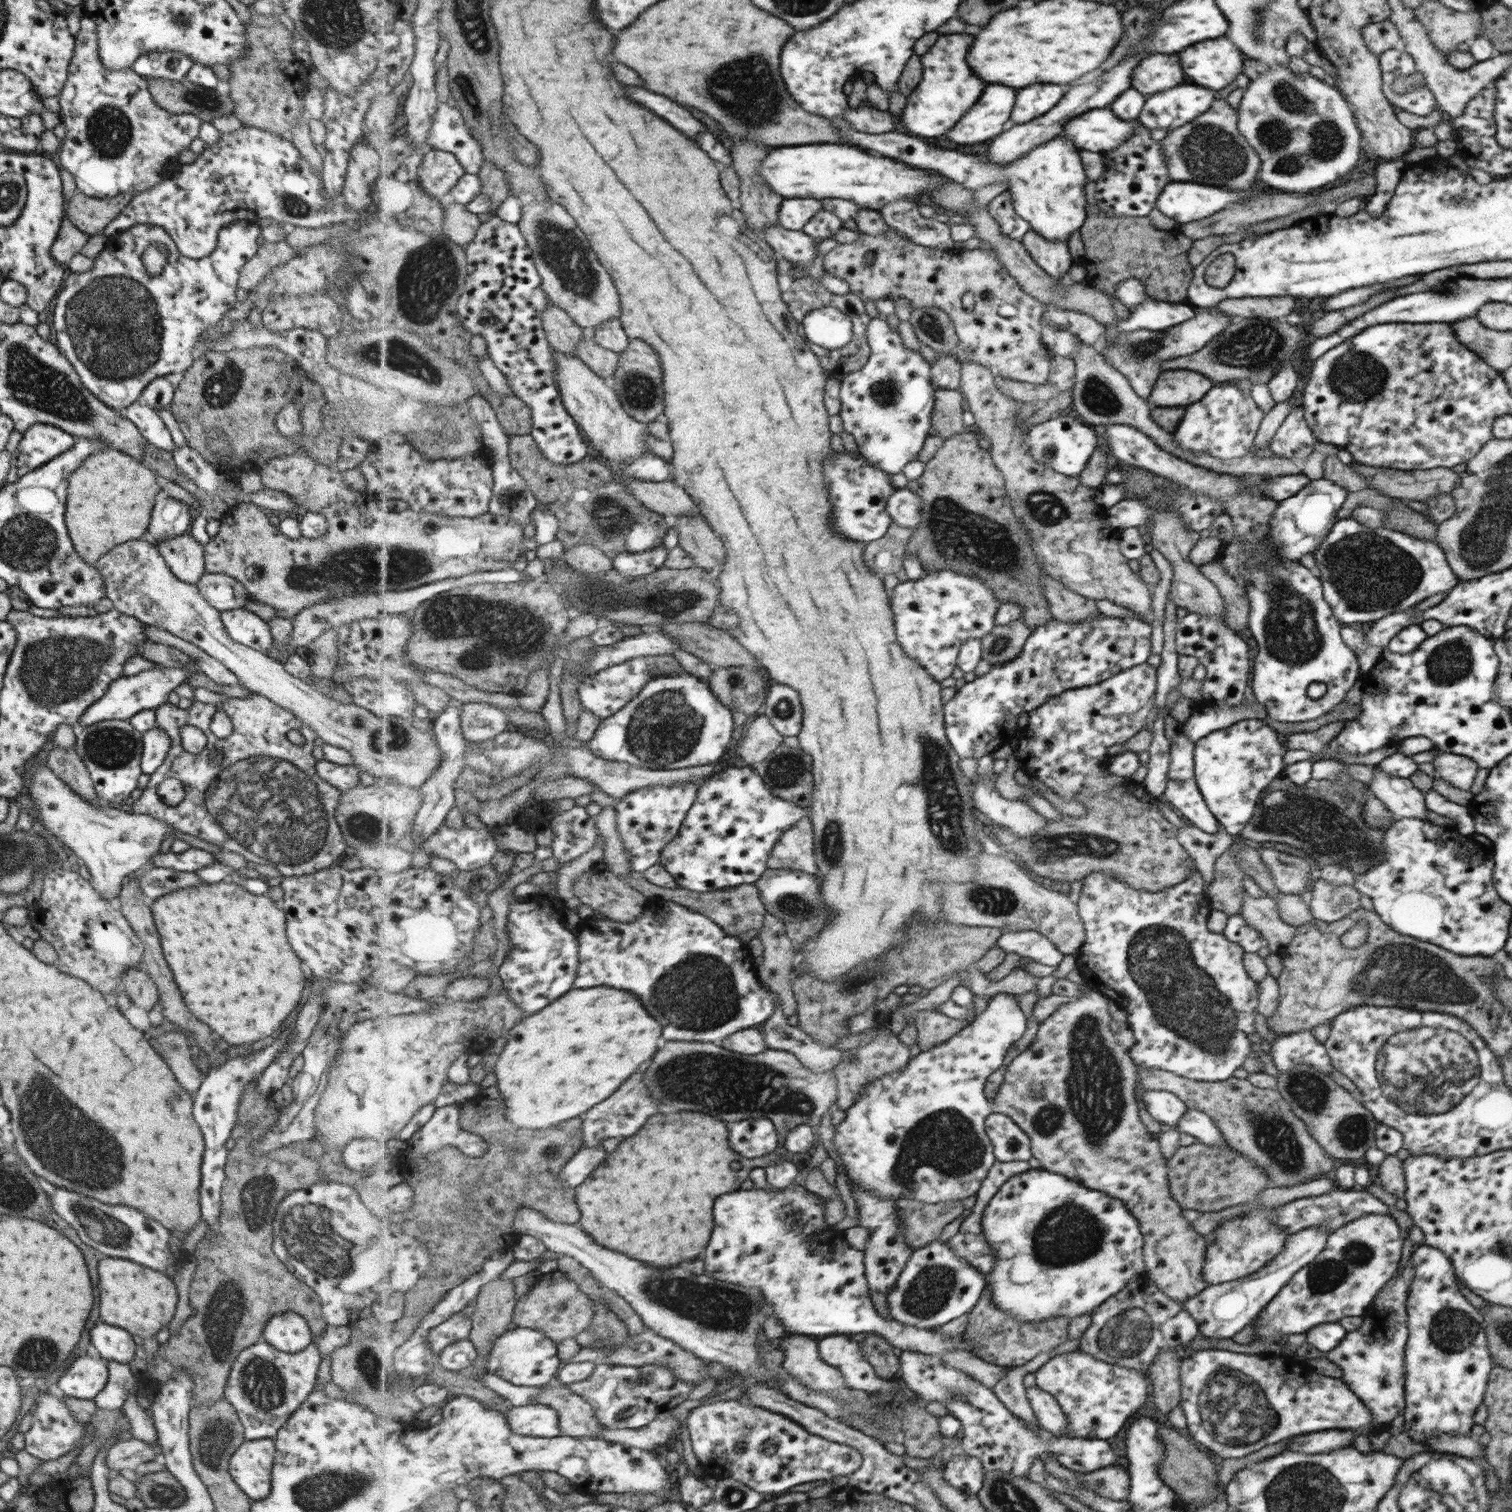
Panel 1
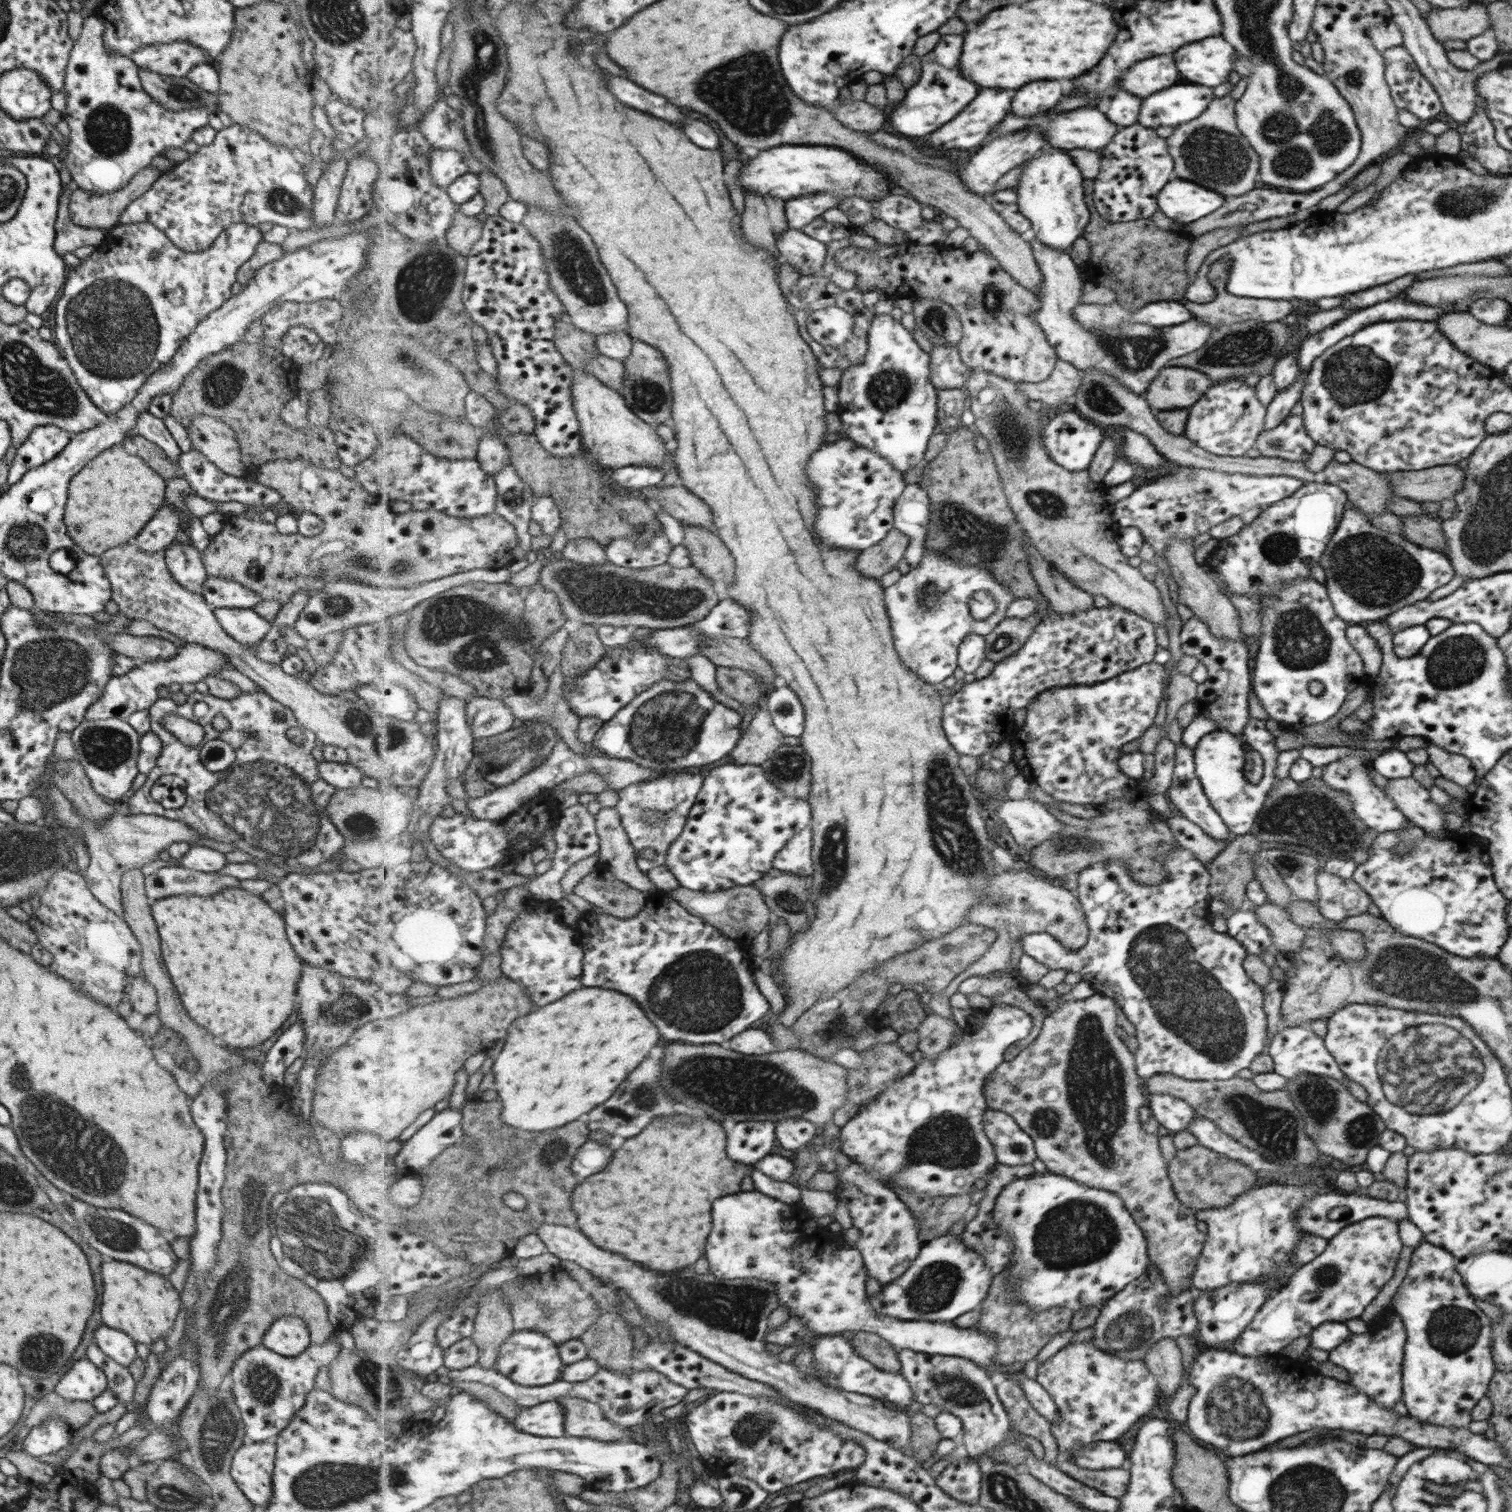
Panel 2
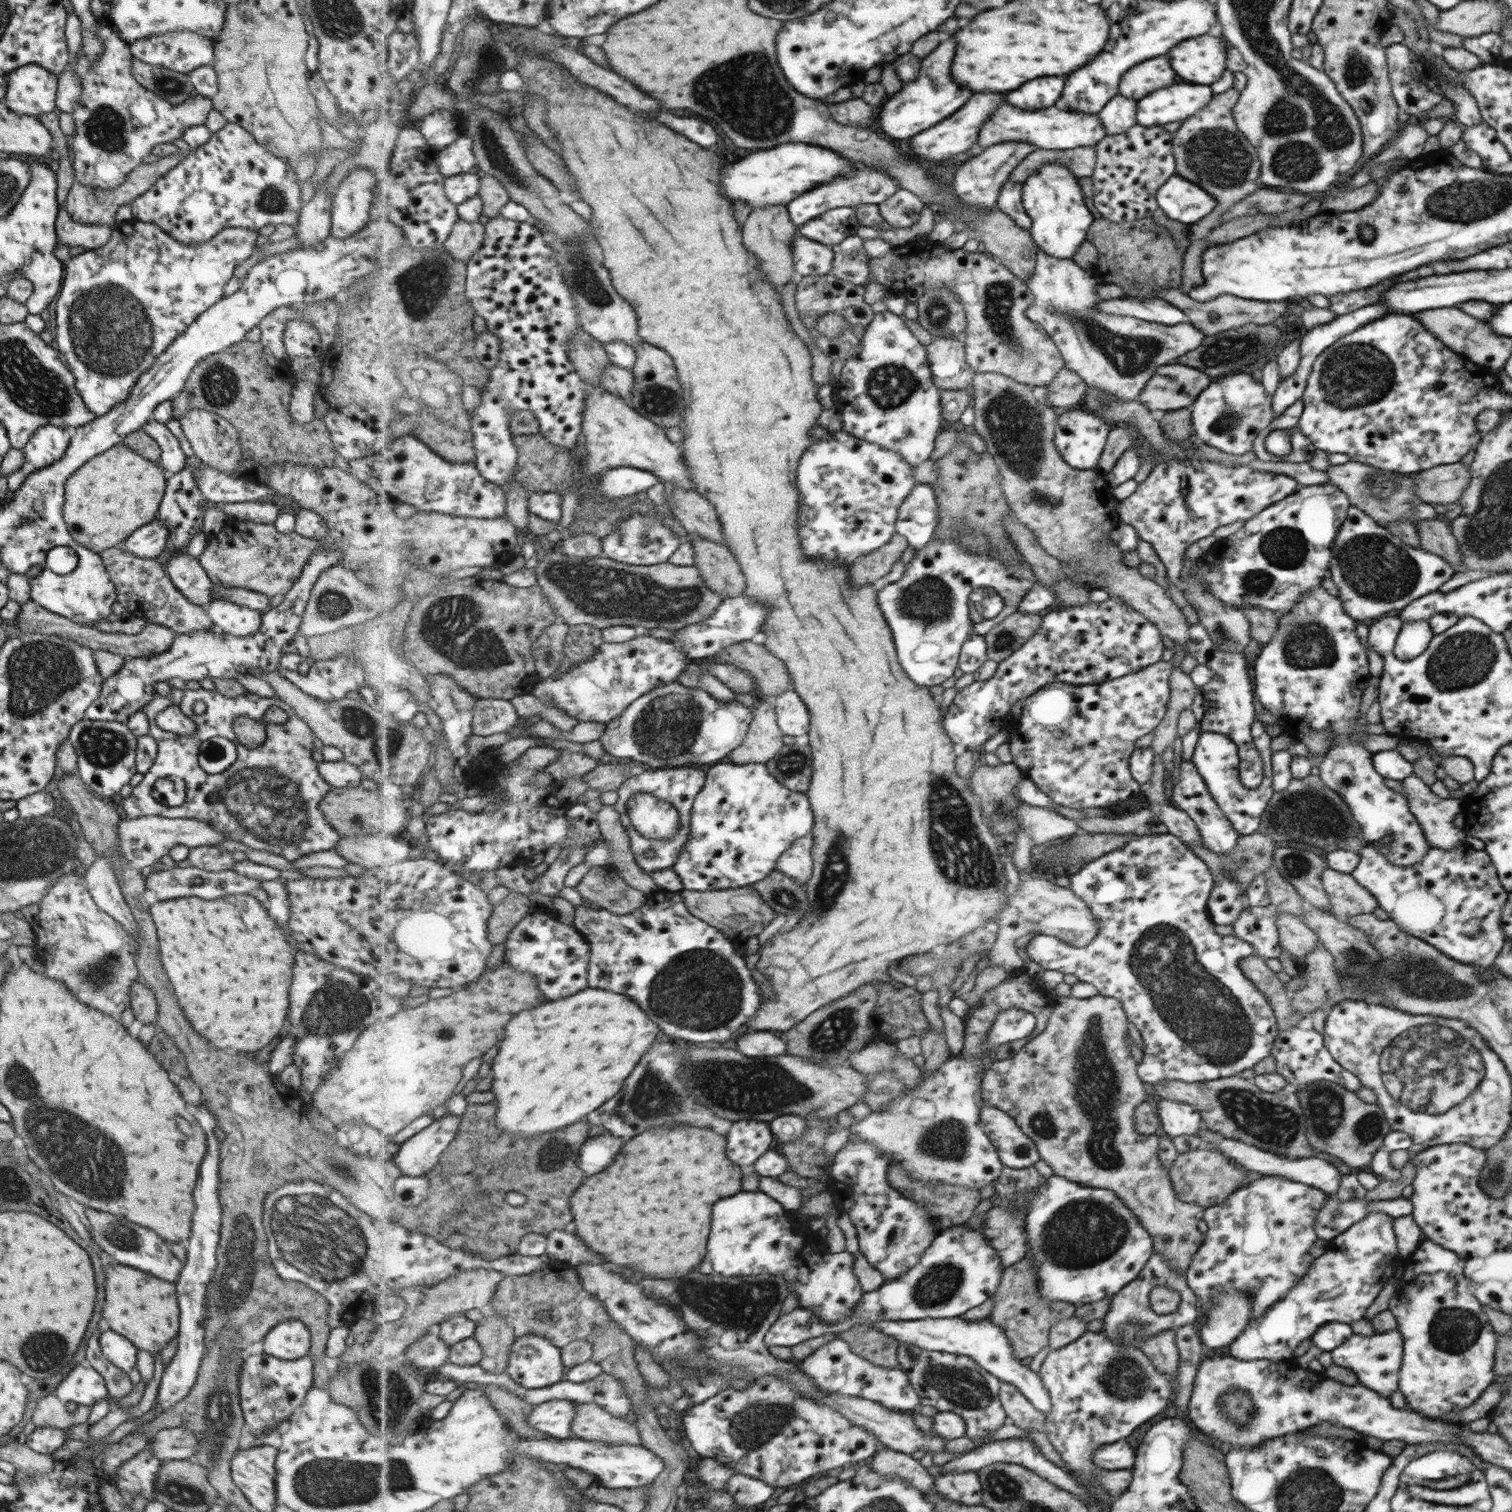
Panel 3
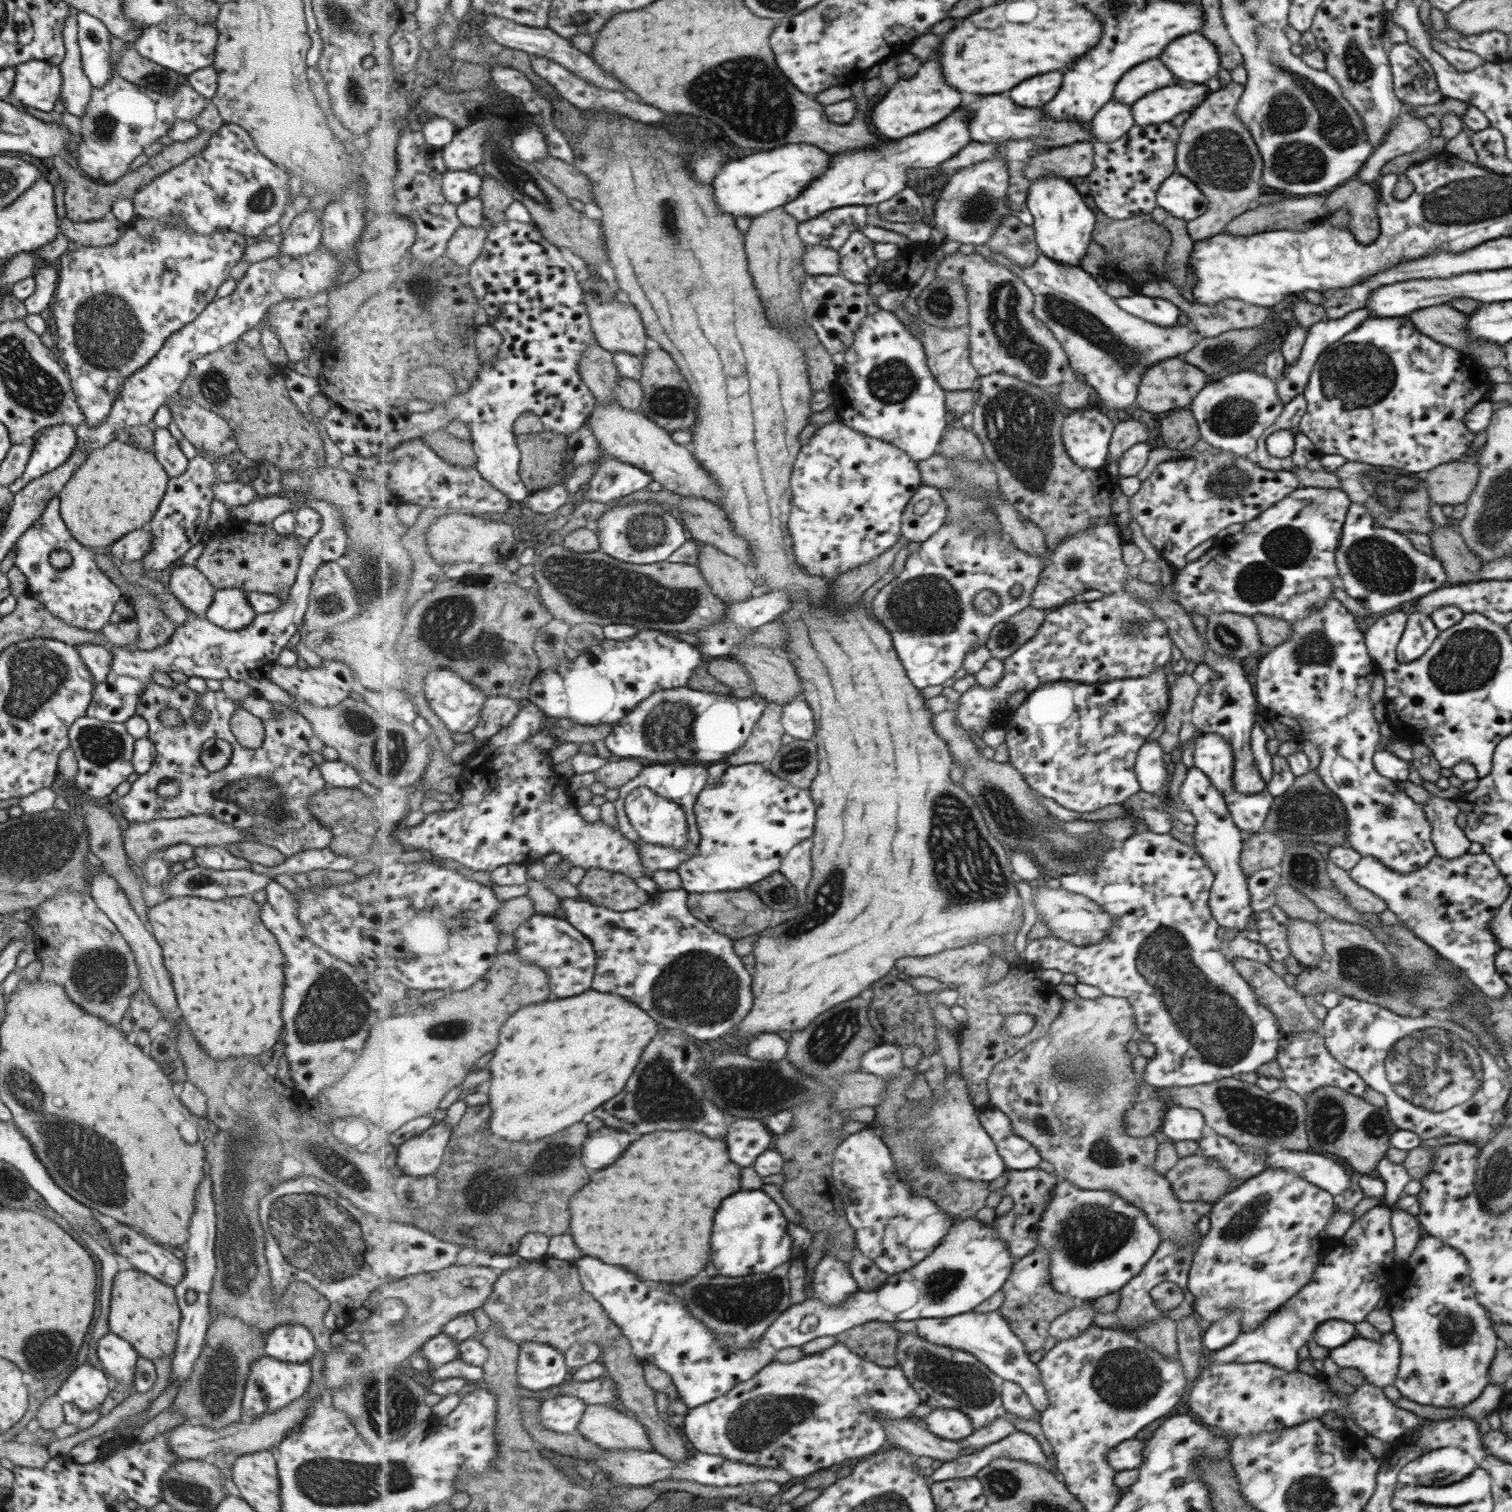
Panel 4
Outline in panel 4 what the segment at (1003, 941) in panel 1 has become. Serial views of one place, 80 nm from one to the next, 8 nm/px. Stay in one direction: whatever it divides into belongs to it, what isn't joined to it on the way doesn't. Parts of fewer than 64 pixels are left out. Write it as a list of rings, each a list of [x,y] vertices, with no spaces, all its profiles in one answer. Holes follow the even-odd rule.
[[[1144,831],[1141,833],[1133,833],[1125,841],[1116,843],[1113,848],[1105,850],[1103,853],[1103,862],[1098,862],[1097,871],[1093,874],[1081,873],[1074,875],[1061,875],[1060,887],[1063,890],[1071,891],[1075,894],[1086,895],[1087,898],[1093,899],[1098,906],[1111,915],[1114,920],[1114,929],[1106,934],[1095,945],[1089,946],[1073,946],[1069,942],[1055,936],[1046,936],[1036,938],[1026,943],[1026,960],[1028,964],[1038,966],[1043,970],[1059,970],[1063,974],[1073,974],[1076,978],[1077,985],[1089,985],[1101,991],[1101,995],[1110,997],[1126,998],[1130,1006],[1133,1007],[1135,1023],[1137,1023],[1138,1031],[1141,1035],[1147,1036],[1147,1041],[1153,1044],[1155,1053],[1153,1058],[1147,1059],[1147,1064],[1143,1068],[1143,1074],[1140,1076],[1142,1082],[1147,1082],[1159,1092],[1168,1086],[1190,1087],[1195,1085],[1207,1085],[1213,1081],[1221,1081],[1226,1078],[1239,1075],[1239,1072],[1256,1072],[1255,1068],[1259,1068],[1261,1064],[1269,1062],[1275,1054],[1278,1054],[1279,1034],[1277,1016],[1263,1003],[1258,1001],[1258,997],[1254,994],[1250,983],[1246,981],[1234,969],[1234,958],[1246,958],[1259,961],[1264,965],[1270,960],[1266,947],[1258,942],[1247,940],[1244,936],[1237,934],[1229,941],[1219,941],[1215,938],[1215,928],[1217,928],[1217,920],[1214,916],[1209,916],[1209,886],[1212,886],[1213,874],[1211,869],[1205,866],[1205,862],[1195,854],[1195,850],[1187,844],[1181,844],[1179,840],[1175,840],[1173,836],[1169,836],[1169,832],[1153,833]]]

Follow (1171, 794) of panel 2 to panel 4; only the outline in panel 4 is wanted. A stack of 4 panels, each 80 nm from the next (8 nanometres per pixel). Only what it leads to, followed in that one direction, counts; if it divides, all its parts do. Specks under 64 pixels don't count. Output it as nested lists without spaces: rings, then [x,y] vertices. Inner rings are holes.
[[[1195,767],[1187,769],[1186,778],[1179,788],[1179,800],[1194,817],[1192,836],[1195,850],[1202,855],[1215,873],[1214,884],[1209,891],[1211,915],[1219,922],[1219,927],[1233,930],[1242,936],[1243,932],[1248,930],[1251,918],[1254,917],[1253,908],[1250,906],[1249,886],[1239,868],[1244,835],[1234,823],[1226,800],[1219,795],[1218,788],[1211,783],[1209,776],[1203,775],[1201,770]]]

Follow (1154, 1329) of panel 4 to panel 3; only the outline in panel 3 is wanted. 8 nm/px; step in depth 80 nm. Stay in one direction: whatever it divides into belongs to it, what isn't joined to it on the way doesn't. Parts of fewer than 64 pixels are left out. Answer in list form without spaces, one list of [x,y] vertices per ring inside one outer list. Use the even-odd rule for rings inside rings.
[[[1161,1331],[1147,1337],[1139,1349],[1159,1371],[1176,1375],[1178,1350],[1174,1340],[1174,1331]]]

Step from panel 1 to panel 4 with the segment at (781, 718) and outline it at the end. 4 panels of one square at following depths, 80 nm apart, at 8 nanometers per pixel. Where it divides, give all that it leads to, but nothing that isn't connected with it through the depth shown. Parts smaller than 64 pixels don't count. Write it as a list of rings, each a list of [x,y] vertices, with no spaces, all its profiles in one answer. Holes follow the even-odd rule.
[[[794,698],[783,707],[782,723],[786,733],[795,739],[815,739],[817,724],[814,710],[804,698]]]

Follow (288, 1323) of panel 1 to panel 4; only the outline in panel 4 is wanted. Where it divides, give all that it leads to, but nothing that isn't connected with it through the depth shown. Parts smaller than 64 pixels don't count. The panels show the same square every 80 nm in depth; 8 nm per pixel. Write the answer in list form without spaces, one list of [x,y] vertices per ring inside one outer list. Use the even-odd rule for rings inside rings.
[[[299,1324],[278,1325],[264,1338],[264,1354],[288,1363],[305,1363],[316,1348],[311,1334]]]

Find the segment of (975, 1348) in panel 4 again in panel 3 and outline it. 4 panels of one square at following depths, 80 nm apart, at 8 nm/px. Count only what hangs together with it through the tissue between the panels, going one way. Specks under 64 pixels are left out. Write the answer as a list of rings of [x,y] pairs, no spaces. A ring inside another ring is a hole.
[[[965,1316],[956,1317],[956,1318],[941,1318],[941,1319],[927,1318],[924,1320],[907,1320],[907,1321],[895,1321],[895,1322],[889,1322],[889,1321],[885,1320],[885,1322],[871,1323],[871,1324],[866,1323],[865,1325],[859,1325],[858,1327],[862,1327],[862,1326],[875,1327],[875,1329],[881,1330],[881,1331],[883,1331],[883,1333],[895,1338],[897,1341],[899,1341],[900,1345],[901,1344],[914,1344],[915,1346],[920,1346],[920,1348],[924,1348],[925,1350],[934,1350],[935,1352],[943,1352],[943,1353],[950,1352],[951,1354],[961,1354],[963,1356],[968,1356],[969,1358],[973,1358],[976,1360],[977,1363],[979,1363],[984,1368],[985,1371],[989,1371],[991,1374],[994,1374],[997,1378],[1000,1378],[1003,1382],[1010,1382],[1011,1384],[1014,1384],[1015,1386],[1017,1386],[1017,1388],[1020,1388],[1020,1390],[1022,1391],[1022,1394],[1039,1411],[1043,1412],[1044,1415],[1049,1412],[1049,1409],[1051,1409],[1051,1404],[1049,1402],[1049,1396],[1048,1396],[1047,1390],[1045,1390],[1045,1387],[1043,1386],[1043,1381],[1042,1381],[1040,1373],[1039,1372],[1035,1373],[1035,1372],[1033,1372],[1033,1370],[1031,1370],[1031,1368],[1029,1368],[1028,1365],[1021,1364],[1019,1359],[1014,1355],[1011,1338],[1009,1338],[1007,1333],[1005,1333],[1005,1331],[1003,1331],[1003,1328],[1001,1328],[1001,1326],[993,1323],[993,1321],[991,1321],[991,1319],[989,1319],[989,1318],[981,1320],[981,1321],[977,1321],[977,1320],[967,1321],[967,1319],[965,1319]]]

